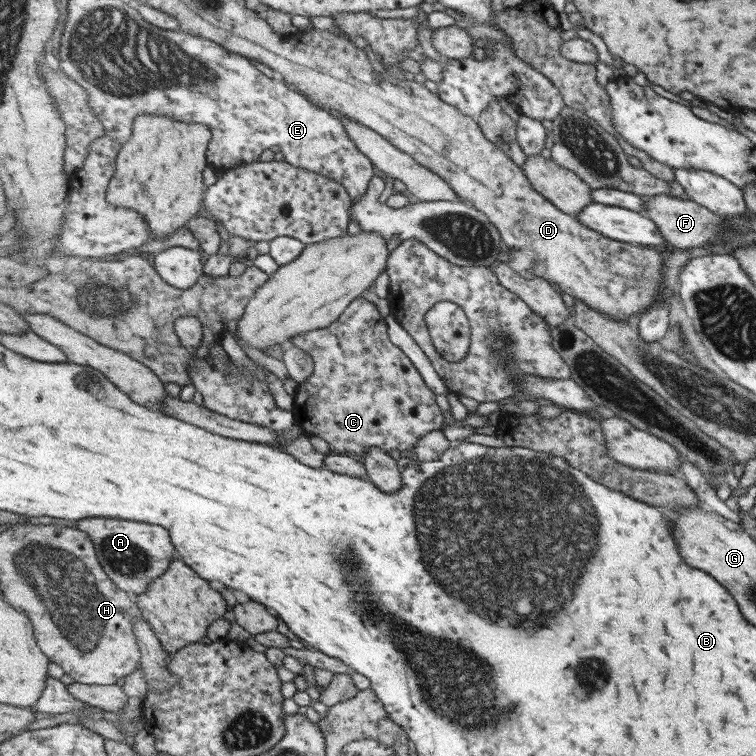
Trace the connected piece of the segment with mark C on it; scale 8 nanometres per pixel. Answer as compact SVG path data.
M355 299L331 326L294 336L292 346L302 348L314 358L314 373L298 386L294 396L296 423L303 427L305 434L324 440L330 453L365 456L371 446L387 453L414 450L425 435L443 431L450 422L443 418L435 394L427 388L409 356L389 340L385 317L379 312L379 306L369 300Z

